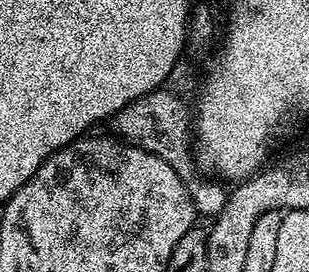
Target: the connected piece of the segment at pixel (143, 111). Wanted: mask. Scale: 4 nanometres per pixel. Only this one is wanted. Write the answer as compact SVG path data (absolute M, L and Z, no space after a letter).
M161 87L155 89L153 93L142 95L138 99L134 99L122 111L115 113L110 119L111 132L115 134L119 140L128 142L129 145L136 145L140 149L150 151L154 155L158 155L162 159L166 159L166 163L170 163L170 167L174 167L174 171L179 177L185 181L188 186L188 194L192 197L192 202L196 208L197 214L201 218L216 218L223 209L228 199L229 190L223 189L220 185L215 185L212 181L203 181L202 178L196 177L198 172L197 162L194 160L194 125L190 120L190 109L184 106L184 101L176 93L167 93L167 88Z

